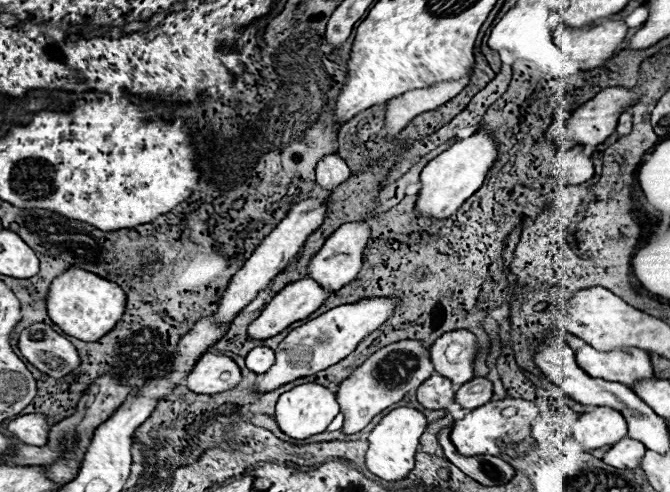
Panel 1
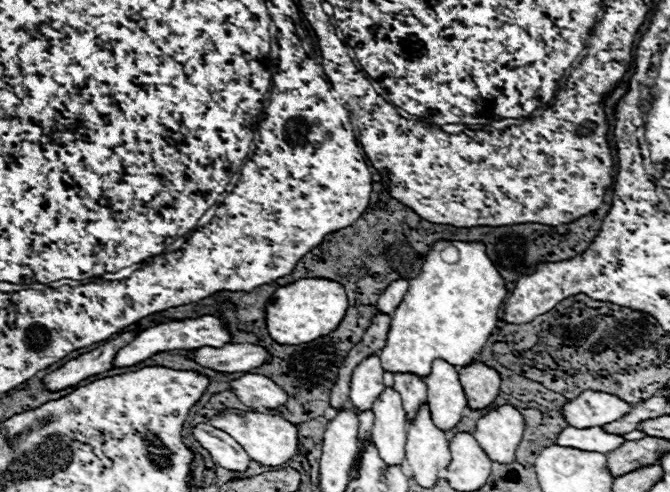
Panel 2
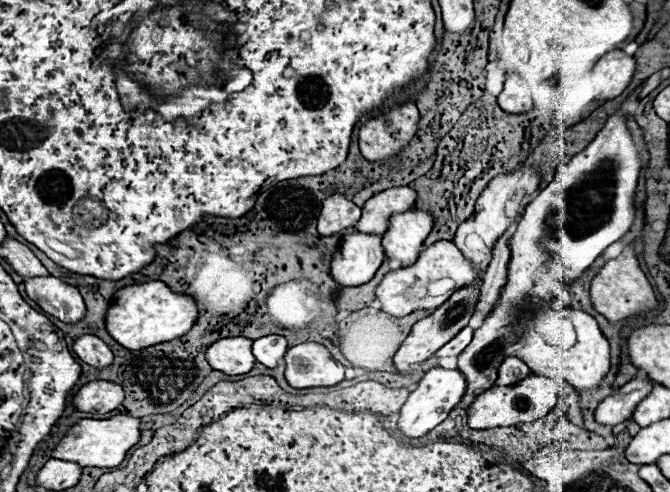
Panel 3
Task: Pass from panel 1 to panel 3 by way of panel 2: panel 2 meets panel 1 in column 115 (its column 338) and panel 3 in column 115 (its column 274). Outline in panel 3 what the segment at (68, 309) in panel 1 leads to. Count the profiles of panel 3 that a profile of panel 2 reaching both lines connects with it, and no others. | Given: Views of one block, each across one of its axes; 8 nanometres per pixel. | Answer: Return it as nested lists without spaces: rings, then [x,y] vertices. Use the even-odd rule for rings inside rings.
[[[152,280],[116,290],[112,296],[112,306],[106,312],[106,332],[124,348],[140,350],[184,336],[196,322],[196,316],[198,310],[190,296],[176,294],[164,282]]]

